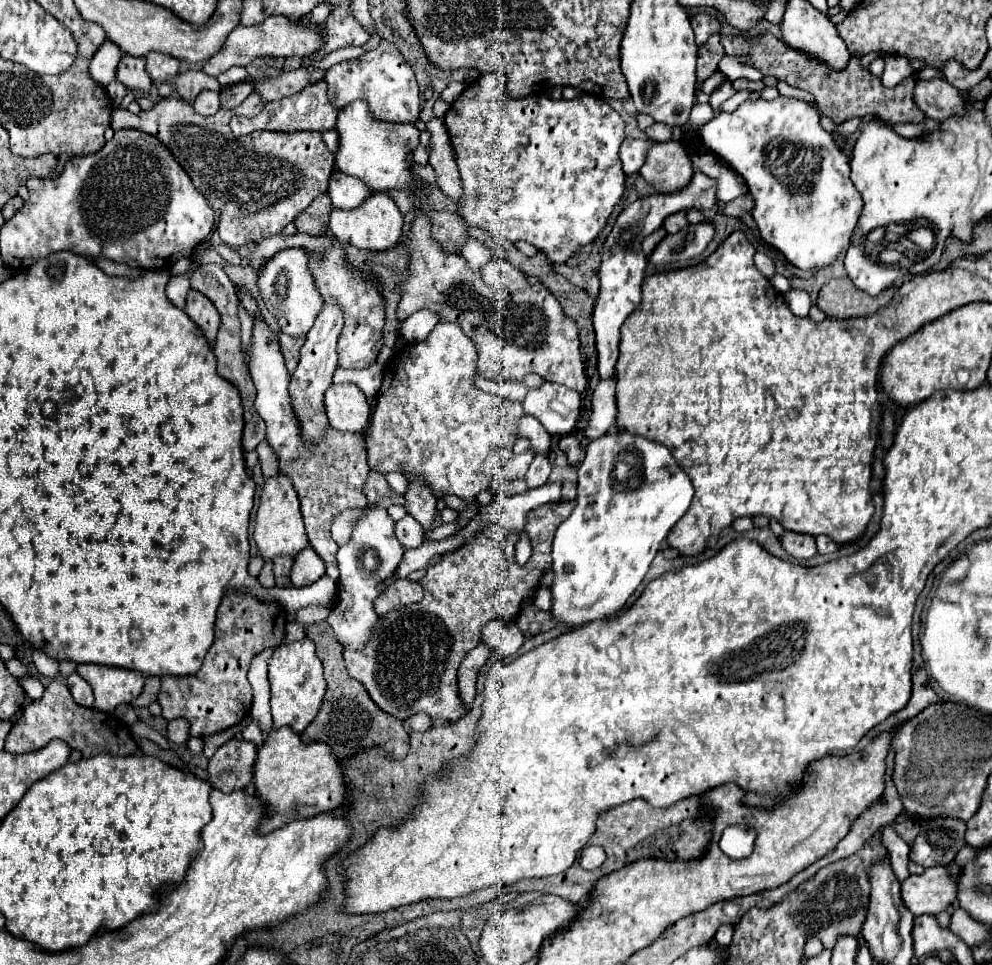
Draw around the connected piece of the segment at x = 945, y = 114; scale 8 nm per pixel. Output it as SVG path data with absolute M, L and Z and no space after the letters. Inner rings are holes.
M935 77L931 81L917 81L915 89L917 107L931 119L947 121L951 117L965 117L965 95L949 81Z

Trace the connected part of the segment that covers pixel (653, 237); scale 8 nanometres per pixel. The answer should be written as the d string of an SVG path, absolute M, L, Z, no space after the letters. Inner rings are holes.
M661 227L661 229L657 229L655 233L647 235L647 237L645 237L645 241L643 241L643 251L645 251L647 255L651 255L651 251L655 249L655 245L657 245L665 235L667 235L667 233L665 233L665 229L663 229L663 227Z

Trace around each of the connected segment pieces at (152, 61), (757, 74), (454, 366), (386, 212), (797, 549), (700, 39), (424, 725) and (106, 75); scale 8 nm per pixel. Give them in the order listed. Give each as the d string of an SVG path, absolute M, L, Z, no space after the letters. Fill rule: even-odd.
M149 53L145 59L147 59L147 73L155 83L165 83L173 79L179 71L179 61L171 55Z
M727 55L719 62L718 69L725 73L732 81L739 78L747 78L748 80L755 81L757 78L761 78L762 74L759 70L753 67L744 66L739 63L735 57Z
M441 321L425 341L407 345L395 361L387 363L375 413L363 431L367 459L373 471L383 475L391 471L409 473L413 479L419 479L425 487L429 487L435 497L457 495L471 501L479 491L491 487L497 469L513 457L517 421L523 417L523 409L521 403L513 403L493 393L483 393L475 387L475 353L475 343L455 323Z
M373 193L373 197L363 201L353 211L333 209L329 227L337 239L347 241L349 245L355 245L361 251L387 251L393 249L403 235L403 215L387 193Z
M785 531L781 537L779 537L779 543L781 547L797 557L797 559L809 559L817 553L817 547L815 547L815 537L813 535L801 535L801 533L793 533L793 531Z
M707 13L691 17L691 27L693 27L695 37L697 37L697 47L703 47L713 33L721 31L721 23L715 17L707 15Z
M417 713L417 715L409 717L409 725L413 731L427 731L433 725L433 721L429 721L427 713Z
M105 41L99 51L95 53L91 65L89 65L89 71L91 71L91 77L107 87L113 79L115 79L115 73L117 73L117 65L121 63L121 57L125 57L125 53L113 43L113 41Z

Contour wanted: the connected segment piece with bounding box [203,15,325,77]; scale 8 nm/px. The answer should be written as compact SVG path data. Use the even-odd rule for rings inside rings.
M273 15L263 25L255 25L255 27L239 25L227 37L227 43L223 45L223 49L205 63L203 71L211 77L219 77L221 73L225 73L227 69L231 69L235 65L247 67L249 63L253 63L255 59L261 59L261 57L275 57L275 59L277 57L291 57L291 55L309 57L309 55L317 53L317 49L321 47L323 39L325 39L323 31L325 31L323 25L319 25L319 27L309 25L307 17L301 21L291 21L291 19L281 17L281 15Z

